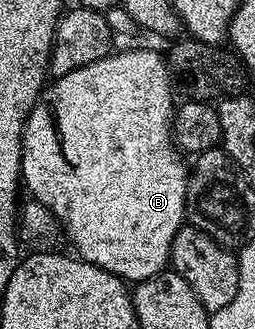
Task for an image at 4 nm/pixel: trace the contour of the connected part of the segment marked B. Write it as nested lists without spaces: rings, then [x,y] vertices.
[[[126,49],[123,53],[111,52],[109,56],[96,59],[96,63],[88,63],[78,67],[76,71],[68,71],[68,75],[51,80],[43,88],[41,97],[32,107],[28,119],[22,128],[22,180],[21,184],[30,192],[29,196],[39,201],[52,215],[60,226],[64,237],[74,244],[73,252],[79,258],[104,271],[114,273],[127,283],[137,283],[155,277],[167,268],[170,259],[170,248],[181,231],[186,215],[186,183],[188,180],[188,161],[175,146],[172,126],[176,110],[174,89],[170,86],[171,70],[168,61],[154,49]]]

